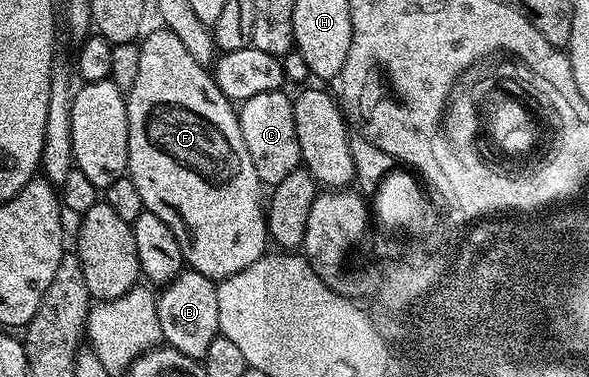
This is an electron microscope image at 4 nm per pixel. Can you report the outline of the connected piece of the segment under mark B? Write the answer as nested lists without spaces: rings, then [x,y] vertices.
[[[183,268],[176,278],[165,283],[156,294],[156,316],[160,320],[162,342],[167,347],[200,360],[208,352],[208,344],[219,337],[220,308],[215,279]]]

